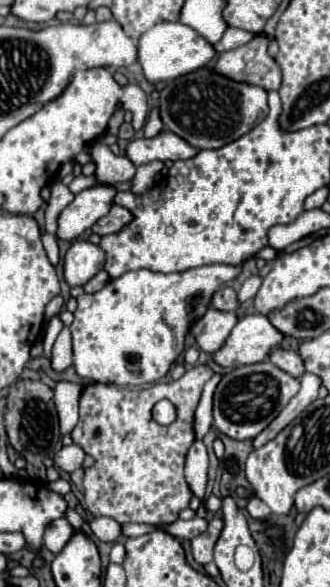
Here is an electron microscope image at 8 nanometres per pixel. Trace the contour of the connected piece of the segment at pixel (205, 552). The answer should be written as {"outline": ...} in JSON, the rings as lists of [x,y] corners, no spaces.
{"outline":[[[212,518],[210,524],[208,524],[208,530],[192,540],[192,556],[194,556],[194,560],[198,564],[204,566],[204,564],[212,562],[214,544],[216,544],[220,532],[222,532],[222,520],[220,518]]]}

